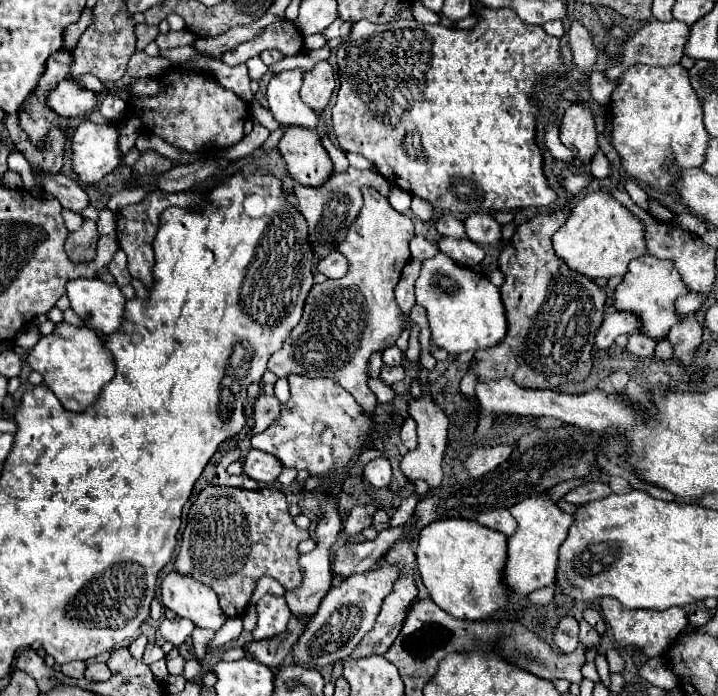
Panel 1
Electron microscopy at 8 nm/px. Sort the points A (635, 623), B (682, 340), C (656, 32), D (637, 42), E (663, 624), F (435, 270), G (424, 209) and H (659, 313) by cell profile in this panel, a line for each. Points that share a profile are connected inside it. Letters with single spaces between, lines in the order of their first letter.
A E
B
C D
F
G
H

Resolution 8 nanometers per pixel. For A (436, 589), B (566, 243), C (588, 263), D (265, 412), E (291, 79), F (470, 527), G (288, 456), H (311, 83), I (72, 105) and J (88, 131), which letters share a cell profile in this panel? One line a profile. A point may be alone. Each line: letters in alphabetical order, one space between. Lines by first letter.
A F
B C
D
E
G
H
I
J

